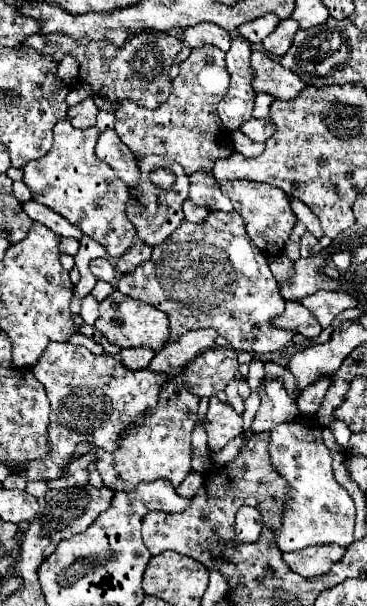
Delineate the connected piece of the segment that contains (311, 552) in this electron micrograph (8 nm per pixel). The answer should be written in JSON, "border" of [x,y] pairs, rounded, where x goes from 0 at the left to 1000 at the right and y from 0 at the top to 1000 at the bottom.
{"border":[[[875,898],[875,901],[826,904],[815,911],[771,914],[771,921],[793,941],[815,944],[831,954],[853,954],[853,950],[896,944],[902,934],[935,921],[935,911],[946,911],[940,901]]]}

